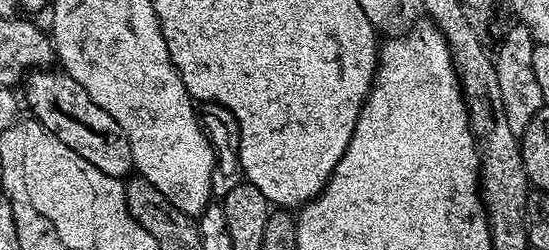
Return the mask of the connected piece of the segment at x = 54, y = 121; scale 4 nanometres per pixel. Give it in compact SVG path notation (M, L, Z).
M33 72L24 79L25 98L24 105L29 105L29 110L34 119L54 134L71 152L83 156L87 164L95 164L99 172L103 172L112 178L124 179L134 169L131 156L131 144L127 136L123 136L123 128L83 92L83 88L77 81L64 72Z

